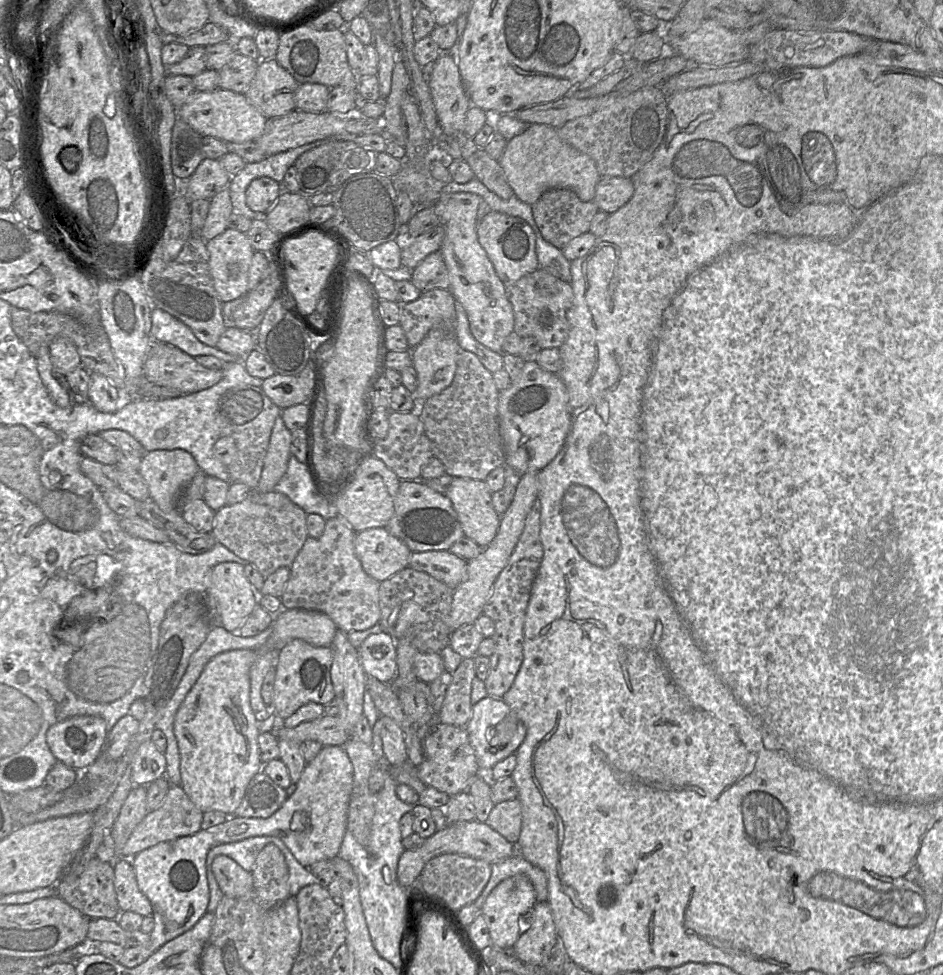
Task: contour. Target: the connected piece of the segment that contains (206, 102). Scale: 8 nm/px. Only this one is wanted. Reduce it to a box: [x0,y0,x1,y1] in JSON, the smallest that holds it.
[178,89,267,142]

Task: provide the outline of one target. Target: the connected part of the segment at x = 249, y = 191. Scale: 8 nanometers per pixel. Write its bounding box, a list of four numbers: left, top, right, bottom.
[245,178,283,213]

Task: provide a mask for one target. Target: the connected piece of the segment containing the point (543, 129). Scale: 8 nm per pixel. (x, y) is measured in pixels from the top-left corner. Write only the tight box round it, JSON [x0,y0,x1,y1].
[498,124,600,204]

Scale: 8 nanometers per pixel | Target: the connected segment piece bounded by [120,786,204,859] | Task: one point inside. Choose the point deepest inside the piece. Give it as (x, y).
(178, 816)

